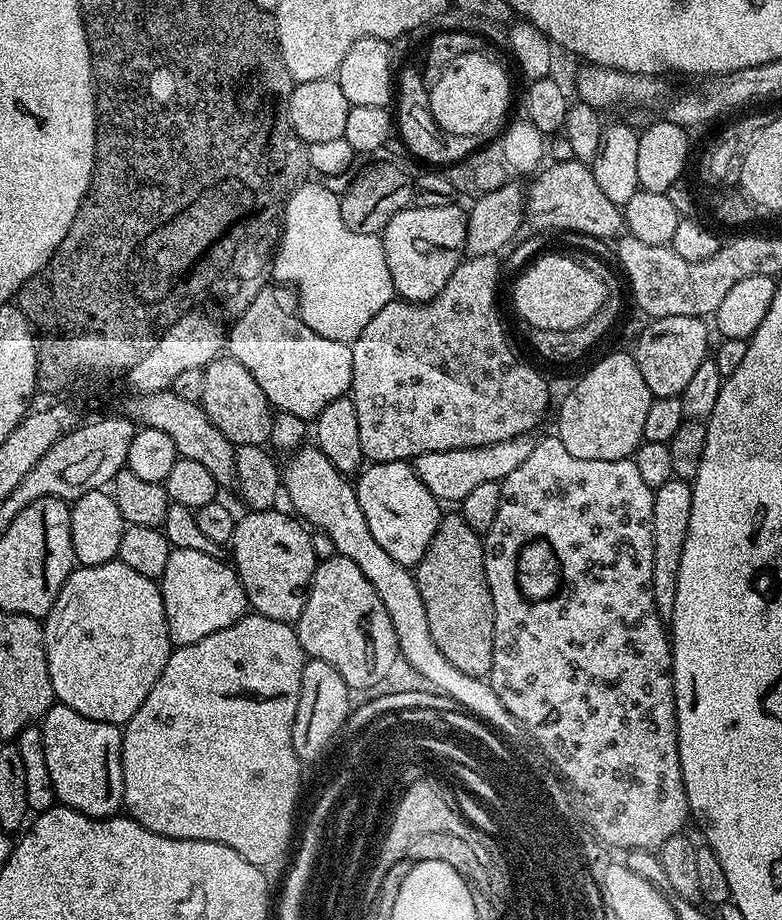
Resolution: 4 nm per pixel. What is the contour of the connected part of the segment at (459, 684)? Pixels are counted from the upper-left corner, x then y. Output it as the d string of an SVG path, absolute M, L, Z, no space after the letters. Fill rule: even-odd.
M305 446L285 460L288 461L282 464L283 495L286 500L288 496L289 502L296 507L295 515L315 531L327 534L334 541L337 553L350 558L350 562L354 562L354 566L366 574L370 586L378 590L378 598L382 598L382 606L386 606L386 614L390 614L390 622L394 622L394 634L403 663L405 660L426 683L433 684L442 695L449 696L453 705L467 710L493 729L501 733L517 731L516 719L506 710L506 706L502 706L491 683L479 676L462 674L462 670L450 666L442 650L434 646L434 638L430 638L430 622L426 622L426 606L422 602L422 594L418 594L416 577L409 569L394 562L394 558L390 558L390 554L386 554L386 550L374 542L374 534L370 534L370 526L366 526L366 514L362 514L362 506L358 506L353 481L338 471L330 458L326 458L326 454L322 454L315 446Z

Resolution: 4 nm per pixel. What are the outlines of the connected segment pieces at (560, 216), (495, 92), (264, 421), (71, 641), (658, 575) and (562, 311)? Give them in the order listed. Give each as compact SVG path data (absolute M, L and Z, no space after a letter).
M580 160L549 163L531 177L530 183L532 185L527 185L526 188L524 214L527 223L536 227L533 229L544 234L556 231L581 232L582 235L593 236L596 240L610 239L609 241L625 231L621 205L606 198L598 182L594 182L591 167Z
M471 52L462 54L462 58L454 58L450 66L442 70L442 74L436 80L431 81L428 90L428 101L434 122L451 136L467 138L476 136L479 132L487 130L491 124L496 124L508 112L508 103L512 100L512 84L508 81L508 72L496 60L491 60L484 52Z
M221 354L208 363L204 369L202 382L202 398L199 405L214 424L226 436L232 445L237 444L268 444L270 426L274 409L262 393L258 382L250 374L246 366L227 354Z
M120 559L98 566L76 566L66 578L54 606L43 617L44 649L48 655L50 682L59 703L86 714L98 722L123 726L146 702L146 694L154 690L154 682L166 670L166 662L174 647L168 636L166 610L160 585L155 580L130 570Z
M673 478L662 482L662 486L654 490L652 593L656 603L656 613L665 622L671 621L674 614L674 594L678 590L678 566L682 566L682 546L686 546L686 530L690 530L691 505L692 485L687 480Z
M537 255L520 272L522 274L517 278L516 289L512 292L516 312L532 330L542 332L574 330L587 322L603 306L606 295L605 281L590 270L586 270L586 266L582 266L579 259L546 255Z

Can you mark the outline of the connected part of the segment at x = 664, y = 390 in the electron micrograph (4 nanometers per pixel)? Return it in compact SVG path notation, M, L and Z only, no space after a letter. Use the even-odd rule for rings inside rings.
M658 316L641 330L634 355L653 397L679 396L698 366L709 359L708 328L704 324L707 323L698 316Z

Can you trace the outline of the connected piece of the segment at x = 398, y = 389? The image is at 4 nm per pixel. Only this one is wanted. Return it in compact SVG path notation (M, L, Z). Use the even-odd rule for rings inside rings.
M468 256L450 274L450 282L432 300L424 304L412 304L409 300L394 298L374 318L370 318L366 330L352 345L352 386L351 400L358 410L358 438L362 441L362 454L365 461L381 464L395 460L413 461L418 454L430 454L434 450L462 450L463 448L481 448L498 442L506 442L515 436L524 438L529 435L535 424L544 420L548 412L548 384L528 364L516 360L512 348L508 345L508 336L504 333L504 324L500 321L500 312L496 309L496 287L500 284L500 264L496 256Z

